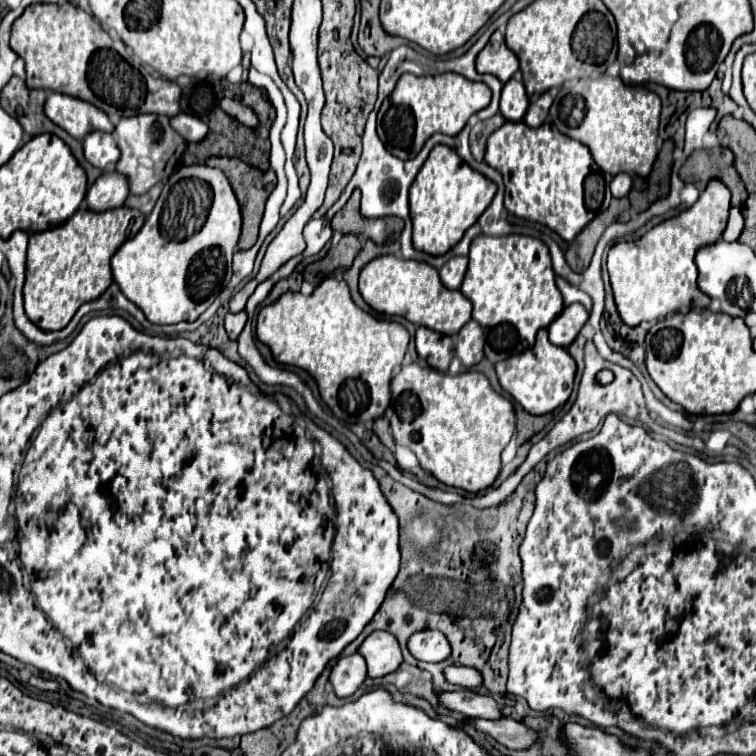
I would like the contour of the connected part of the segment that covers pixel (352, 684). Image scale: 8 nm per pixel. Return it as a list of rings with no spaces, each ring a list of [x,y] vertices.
[[[359,654],[353,656],[341,656],[335,668],[331,670],[331,686],[339,698],[353,696],[357,688],[365,682],[367,678],[367,664],[365,658]]]

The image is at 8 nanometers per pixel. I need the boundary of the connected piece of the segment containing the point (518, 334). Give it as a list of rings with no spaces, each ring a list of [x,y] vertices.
[[[523,234],[477,236],[471,242],[469,268],[461,292],[473,304],[473,320],[485,330],[485,356],[493,364],[533,348],[535,334],[541,328],[547,328],[563,310],[549,248],[541,240]]]

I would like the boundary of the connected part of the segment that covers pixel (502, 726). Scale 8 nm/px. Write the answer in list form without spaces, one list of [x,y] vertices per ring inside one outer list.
[[[511,718],[501,720],[469,720],[475,724],[477,730],[493,736],[499,744],[503,744],[509,750],[527,750],[531,748],[539,736],[535,730],[527,728],[523,722],[515,722]]]

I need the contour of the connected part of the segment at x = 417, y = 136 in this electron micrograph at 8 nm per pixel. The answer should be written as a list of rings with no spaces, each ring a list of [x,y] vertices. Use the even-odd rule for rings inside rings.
[[[403,74],[391,94],[389,110],[381,112],[377,132],[391,154],[401,160],[413,158],[421,152],[423,144],[437,132],[455,136],[463,130],[467,120],[483,110],[491,102],[491,90],[483,82],[467,80],[459,74],[437,74],[437,76],[413,76]]]

